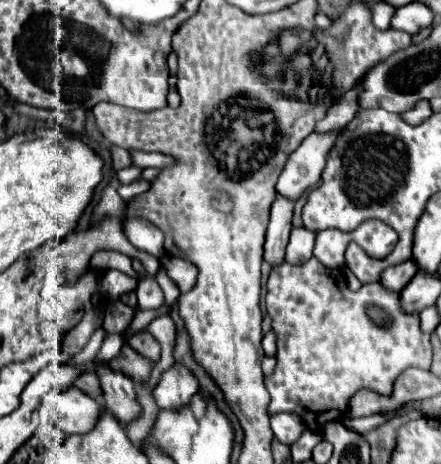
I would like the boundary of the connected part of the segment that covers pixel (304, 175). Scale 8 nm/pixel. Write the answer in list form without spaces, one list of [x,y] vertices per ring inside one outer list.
[[[310,133],[302,141],[302,145],[288,157],[276,191],[292,201],[310,191],[320,181],[328,149],[332,149],[336,137],[338,133]]]

